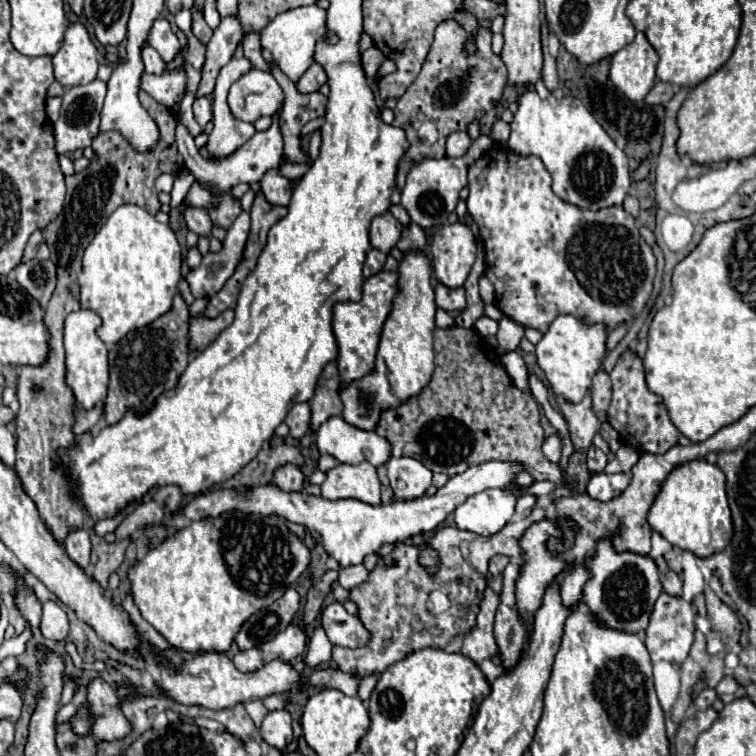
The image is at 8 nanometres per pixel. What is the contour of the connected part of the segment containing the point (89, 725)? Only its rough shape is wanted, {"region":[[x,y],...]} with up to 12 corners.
{"region":[[88,702],[68,722],[76,736],[92,736],[96,718]]}

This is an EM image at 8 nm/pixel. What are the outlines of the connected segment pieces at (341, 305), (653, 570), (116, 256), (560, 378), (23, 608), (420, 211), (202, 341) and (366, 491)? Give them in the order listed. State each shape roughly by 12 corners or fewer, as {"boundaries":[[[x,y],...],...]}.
{"boundaries":[[[398,274],[364,282],[360,302],[338,302],[340,388],[374,372]],[[608,540],[586,562],[584,602],[616,630],[642,632],[662,594],[652,558]],[[136,204],[86,248],[80,306],[118,342],[170,312],[182,246]],[[562,314],[536,344],[556,396],[580,402],[606,356],[606,326]],[[18,582],[14,602],[24,618],[38,628],[40,602]],[[426,158],[406,176],[402,206],[420,228],[442,226],[466,186],[464,158]],[[234,310],[216,318],[190,318],[190,352],[204,350],[234,320]],[[368,462],[338,464],[322,496],[380,504],[380,480]]]}

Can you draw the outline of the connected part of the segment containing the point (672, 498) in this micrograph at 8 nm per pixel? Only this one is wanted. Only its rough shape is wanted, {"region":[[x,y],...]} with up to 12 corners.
{"region":[[674,468],[648,524],[700,558],[734,534],[724,472]]}

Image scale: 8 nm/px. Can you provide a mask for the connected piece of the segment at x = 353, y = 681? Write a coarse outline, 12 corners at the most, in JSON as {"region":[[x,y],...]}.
{"region":[[340,670],[312,672],[314,686],[336,688],[356,696],[360,678]]}

